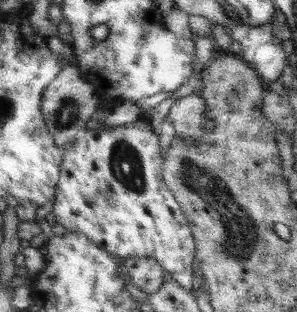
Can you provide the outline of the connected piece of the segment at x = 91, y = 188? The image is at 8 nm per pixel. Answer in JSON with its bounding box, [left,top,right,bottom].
[51,122,195,291]

